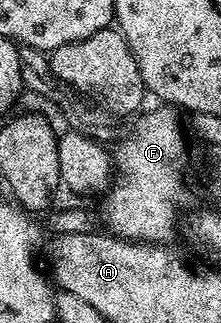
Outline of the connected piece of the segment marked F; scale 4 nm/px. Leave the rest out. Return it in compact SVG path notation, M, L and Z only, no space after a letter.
M168 104L154 107L154 110L146 109L136 119L138 122L121 139L116 139L117 147L111 150L115 173L111 185L104 191L105 203L99 207L99 214L108 233L118 238L169 244L174 241L177 213L185 198L185 161L189 150L185 147L185 130L181 127L182 115Z

